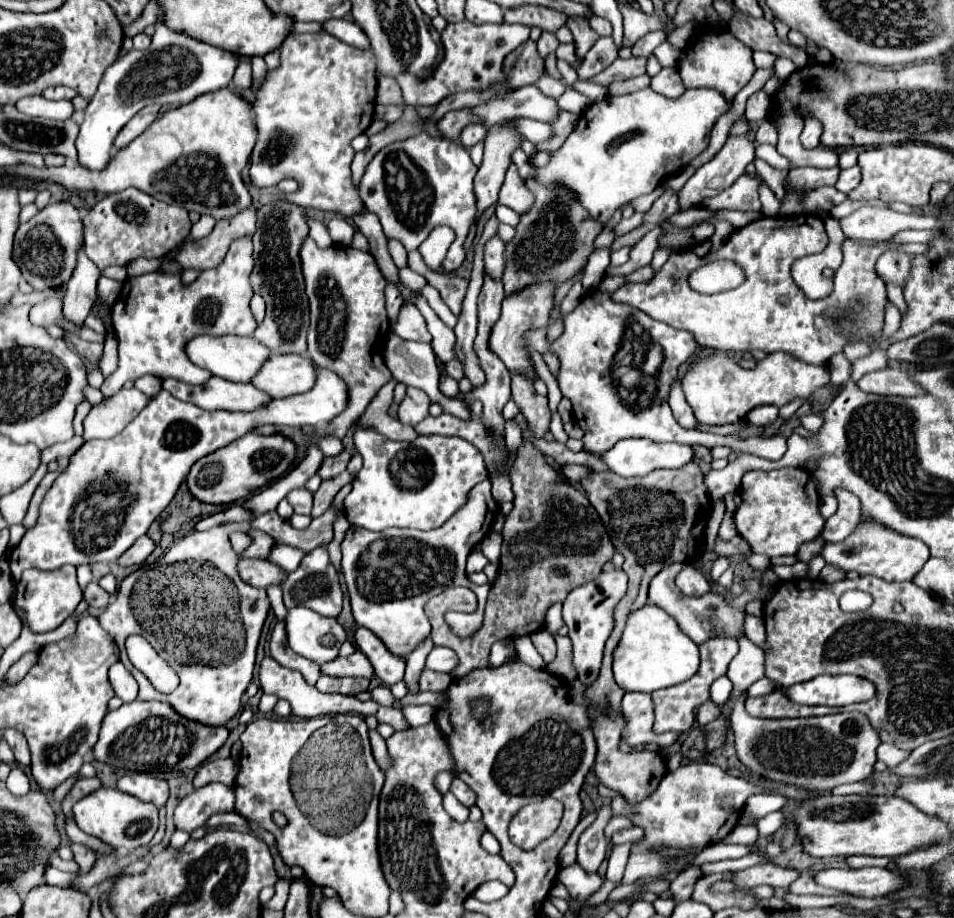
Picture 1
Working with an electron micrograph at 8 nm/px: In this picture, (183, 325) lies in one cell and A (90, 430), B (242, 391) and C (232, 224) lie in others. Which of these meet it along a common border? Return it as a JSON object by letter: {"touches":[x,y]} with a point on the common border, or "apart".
{"A":{"touches":[114,394]},"B":{"touches":[186,382]},"C":{"touches":[226,253]}}

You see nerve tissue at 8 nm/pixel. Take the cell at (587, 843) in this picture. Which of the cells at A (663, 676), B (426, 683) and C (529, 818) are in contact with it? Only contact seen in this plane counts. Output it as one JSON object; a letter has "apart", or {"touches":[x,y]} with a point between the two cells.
{"A":"apart","B":"apart","C":"apart"}

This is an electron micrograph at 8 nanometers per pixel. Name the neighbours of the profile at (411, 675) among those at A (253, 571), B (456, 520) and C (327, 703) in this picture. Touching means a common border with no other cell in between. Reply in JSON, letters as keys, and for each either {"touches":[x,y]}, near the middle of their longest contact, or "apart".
{"A":"apart","B":{"touches":[415,647]},"C":"apart"}

